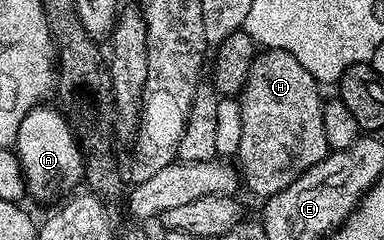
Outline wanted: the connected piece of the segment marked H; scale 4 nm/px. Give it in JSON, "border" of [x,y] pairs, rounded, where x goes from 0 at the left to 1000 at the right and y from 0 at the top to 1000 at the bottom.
{"border":[[[685,204],[667,225],[654,300],[643,325],[643,354],[628,383],[620,417],[628,454],[628,596],[617,642],[617,696],[628,717],[628,763],[646,779],[664,813],[677,813],[677,833],[695,833],[701,817],[732,804],[784,721],[815,704],[836,667],[857,642],[857,617],[846,588],[846,504],[841,500],[844,400],[831,400],[836,354],[763,238],[740,213],[708,213]]]}

